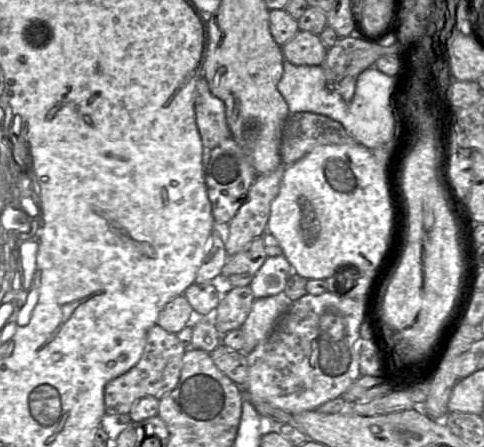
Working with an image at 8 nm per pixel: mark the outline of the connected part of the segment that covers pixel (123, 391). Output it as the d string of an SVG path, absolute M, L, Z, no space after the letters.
M155 324L147 333L147 341L140 360L135 366L124 374L110 380L104 388L105 413L107 415L129 414L134 404L145 396L154 396L158 400L166 393L172 391L178 384L182 368L182 358L188 346L180 341L176 334L167 332L159 325Z

